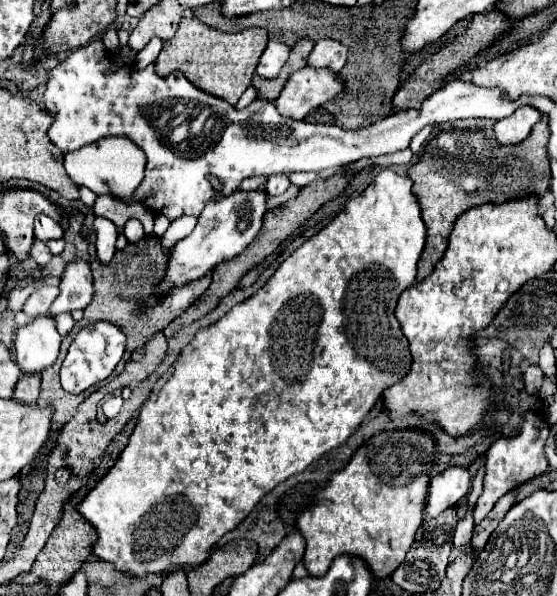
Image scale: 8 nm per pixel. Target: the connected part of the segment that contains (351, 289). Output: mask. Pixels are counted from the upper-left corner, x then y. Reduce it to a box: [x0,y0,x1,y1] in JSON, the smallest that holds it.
[78,169,426,575]

